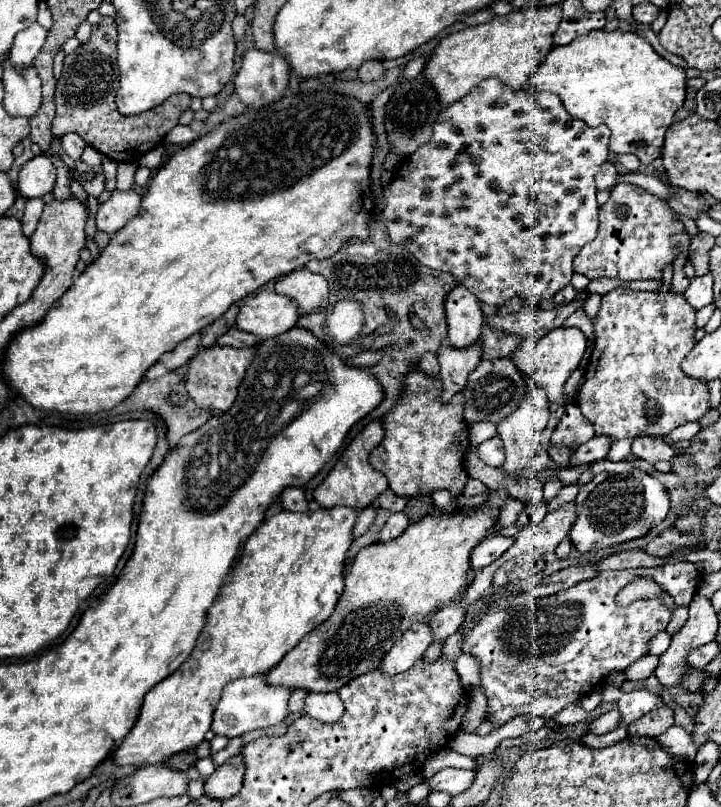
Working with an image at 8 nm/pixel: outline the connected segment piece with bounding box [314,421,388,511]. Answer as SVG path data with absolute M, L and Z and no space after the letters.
M380 421L370 423L364 431L358 433L358 437L346 447L346 451L338 459L338 463L334 465L334 469L330 471L330 475L314 491L314 499L320 503L320 507L352 507L356 511L362 511L368 505L372 505L382 491L388 489L386 477L382 473L378 473L370 465L370 461L368 461L370 451L376 445L380 445L382 437L384 437L384 429L382 429Z

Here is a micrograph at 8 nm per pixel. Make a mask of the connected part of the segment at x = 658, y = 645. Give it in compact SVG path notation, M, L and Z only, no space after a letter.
M664 631L664 633L658 633L654 639L652 639L652 645L650 645L650 653L652 655L664 655L664 651L670 647L670 635Z

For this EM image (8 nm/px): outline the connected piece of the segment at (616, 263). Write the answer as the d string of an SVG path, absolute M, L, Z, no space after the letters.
M618 183L612 189L610 199L600 205L598 221L598 237L592 243L584 245L574 261L574 273L580 273L588 279L618 277L624 281L662 281L666 265L672 265L678 255L684 255L686 259L690 257L692 237L686 233L676 211L670 209L664 199L636 185Z

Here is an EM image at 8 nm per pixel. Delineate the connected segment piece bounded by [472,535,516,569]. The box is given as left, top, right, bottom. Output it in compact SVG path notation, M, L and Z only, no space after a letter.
M492 535L486 541L480 543L480 547L476 547L472 551L472 567L480 569L490 565L492 561L496 561L504 551L508 551L512 547L512 543L516 541L516 537L502 537L502 535Z

